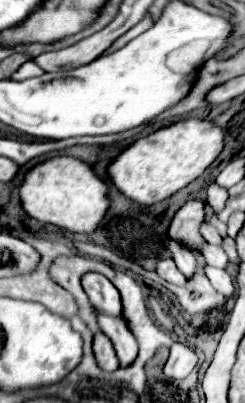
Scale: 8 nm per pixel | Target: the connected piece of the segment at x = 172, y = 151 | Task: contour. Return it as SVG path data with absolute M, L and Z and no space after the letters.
M186 118L174 124L168 124L148 136L138 136L128 148L108 164L110 182L130 200L138 204L156 204L180 188L188 186L198 178L222 152L224 132L214 122L200 118Z

